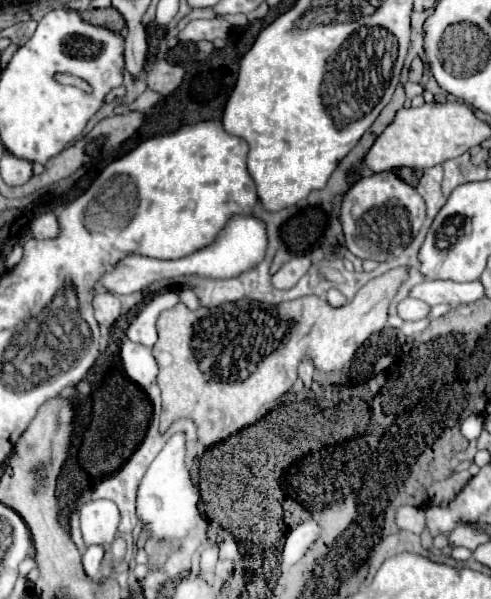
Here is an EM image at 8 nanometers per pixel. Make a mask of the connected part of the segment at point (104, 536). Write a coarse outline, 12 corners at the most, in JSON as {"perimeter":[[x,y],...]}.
{"perimeter":[[87,498],[79,508],[85,546],[115,540],[115,502]]}

